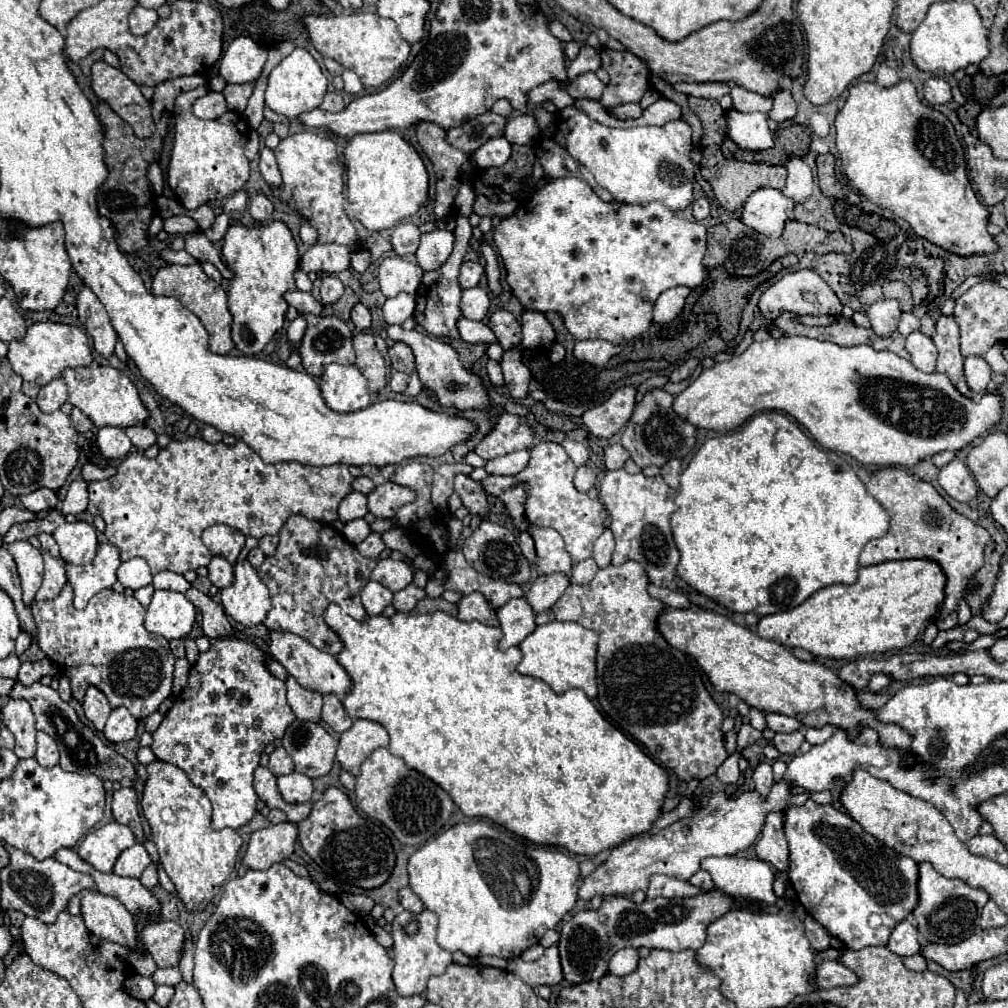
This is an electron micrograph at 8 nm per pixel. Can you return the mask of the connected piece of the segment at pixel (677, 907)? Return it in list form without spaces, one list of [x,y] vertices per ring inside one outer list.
[[[719,889],[687,899],[647,899],[641,905],[633,903],[629,897],[623,895],[607,897],[599,909],[583,909],[563,923],[561,939],[557,943],[563,975],[569,983],[585,983],[589,979],[599,979],[607,973],[609,959],[623,947],[649,947],[669,951],[699,949],[707,937],[707,923],[731,911],[733,901],[733,897]]]

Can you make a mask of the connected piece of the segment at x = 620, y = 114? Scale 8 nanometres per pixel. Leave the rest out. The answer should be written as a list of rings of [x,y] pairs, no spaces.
[[[623,103],[615,109],[611,109],[611,115],[615,115],[617,119],[633,119],[639,117],[643,113],[643,109],[639,107],[639,103]]]

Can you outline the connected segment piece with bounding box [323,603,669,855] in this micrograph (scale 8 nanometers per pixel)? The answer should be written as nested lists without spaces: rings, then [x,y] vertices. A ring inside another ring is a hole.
[[[331,603],[325,609],[323,617],[329,629],[333,629],[343,643],[343,651],[337,655],[337,661],[351,677],[351,689],[343,697],[343,707],[347,715],[351,719],[369,719],[369,721],[381,723],[391,737],[389,751],[401,757],[411,769],[423,773],[425,777],[435,781],[439,787],[443,787],[451,795],[455,805],[467,817],[487,817],[493,823],[513,831],[515,835],[525,837],[539,845],[565,847],[569,853],[577,853],[577,855],[597,855],[609,847],[615,847],[627,841],[633,835],[649,831],[651,823],[661,815],[661,805],[663,805],[663,799],[669,787],[667,771],[659,767],[651,757],[647,757],[637,743],[633,743],[627,735],[623,735],[609,721],[605,721],[603,715],[597,711],[597,707],[591,703],[591,699],[581,689],[571,689],[571,691],[565,691],[563,695],[555,695],[549,689],[549,685],[545,685],[541,679],[525,677],[517,673],[515,667],[521,661],[521,651],[517,647],[509,647],[505,651],[497,647],[503,637],[499,627],[489,627],[479,621],[467,623],[443,611],[433,611],[433,613],[423,613],[423,615],[397,611],[393,617],[373,615],[373,617],[367,617],[365,621],[357,621],[345,615],[341,607],[335,603]]]

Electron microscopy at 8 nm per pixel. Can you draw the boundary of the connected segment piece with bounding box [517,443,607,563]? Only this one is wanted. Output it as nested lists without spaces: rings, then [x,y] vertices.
[[[539,443],[531,449],[531,461],[517,475],[517,479],[523,479],[523,483],[527,483],[527,519],[537,527],[553,527],[563,537],[565,549],[571,555],[573,563],[579,563],[593,555],[593,545],[597,537],[605,531],[603,521],[607,517],[607,509],[601,501],[579,493],[573,487],[573,475],[575,465],[563,447],[559,447],[557,443]]]

